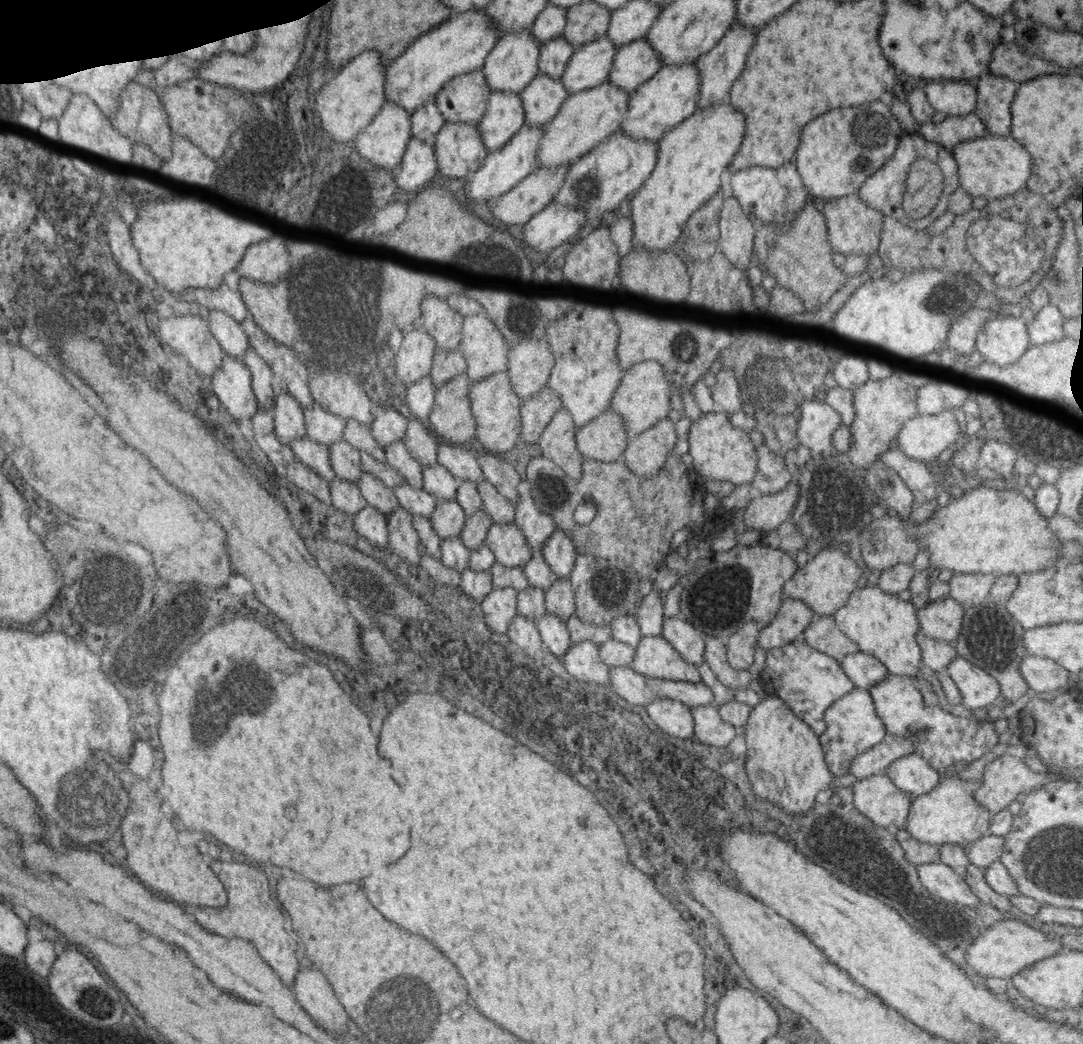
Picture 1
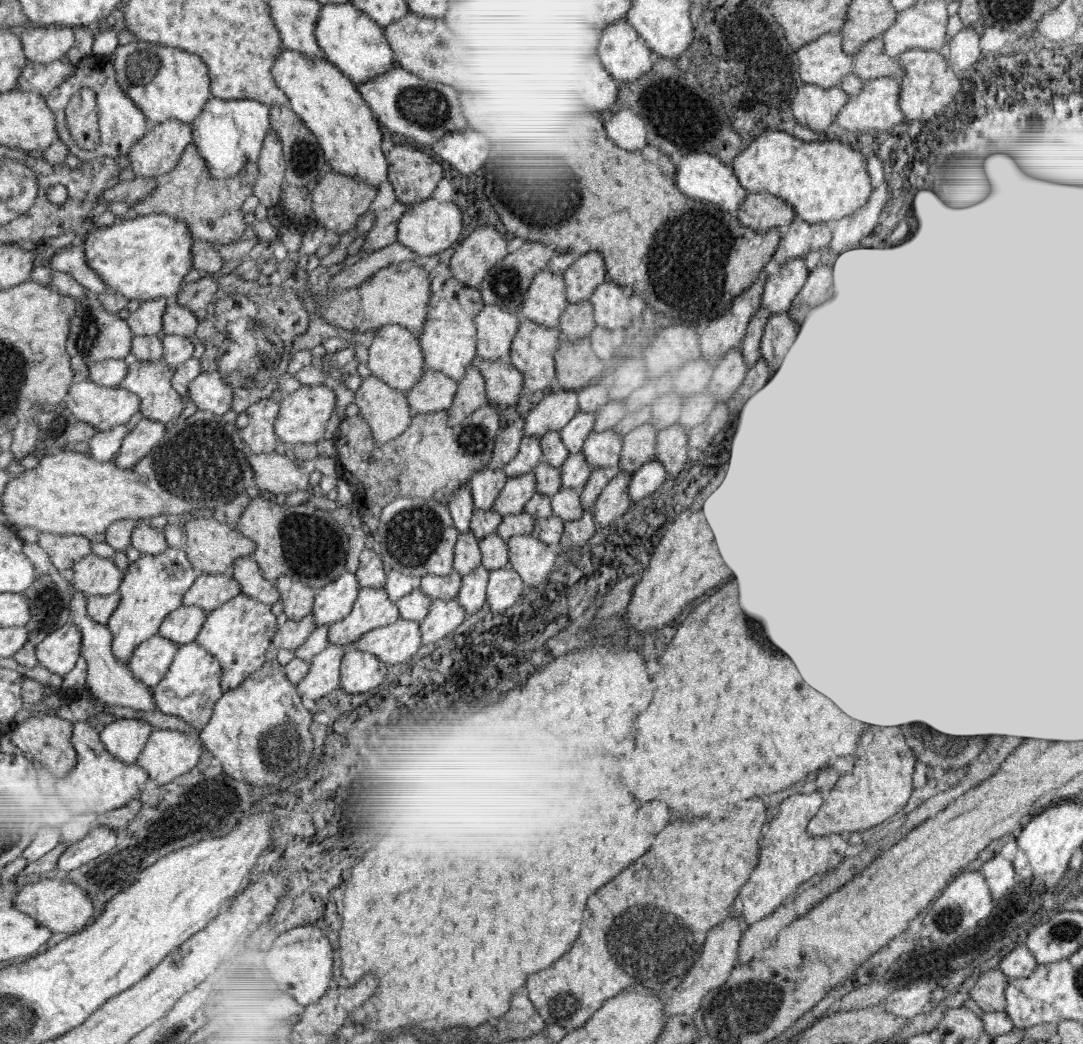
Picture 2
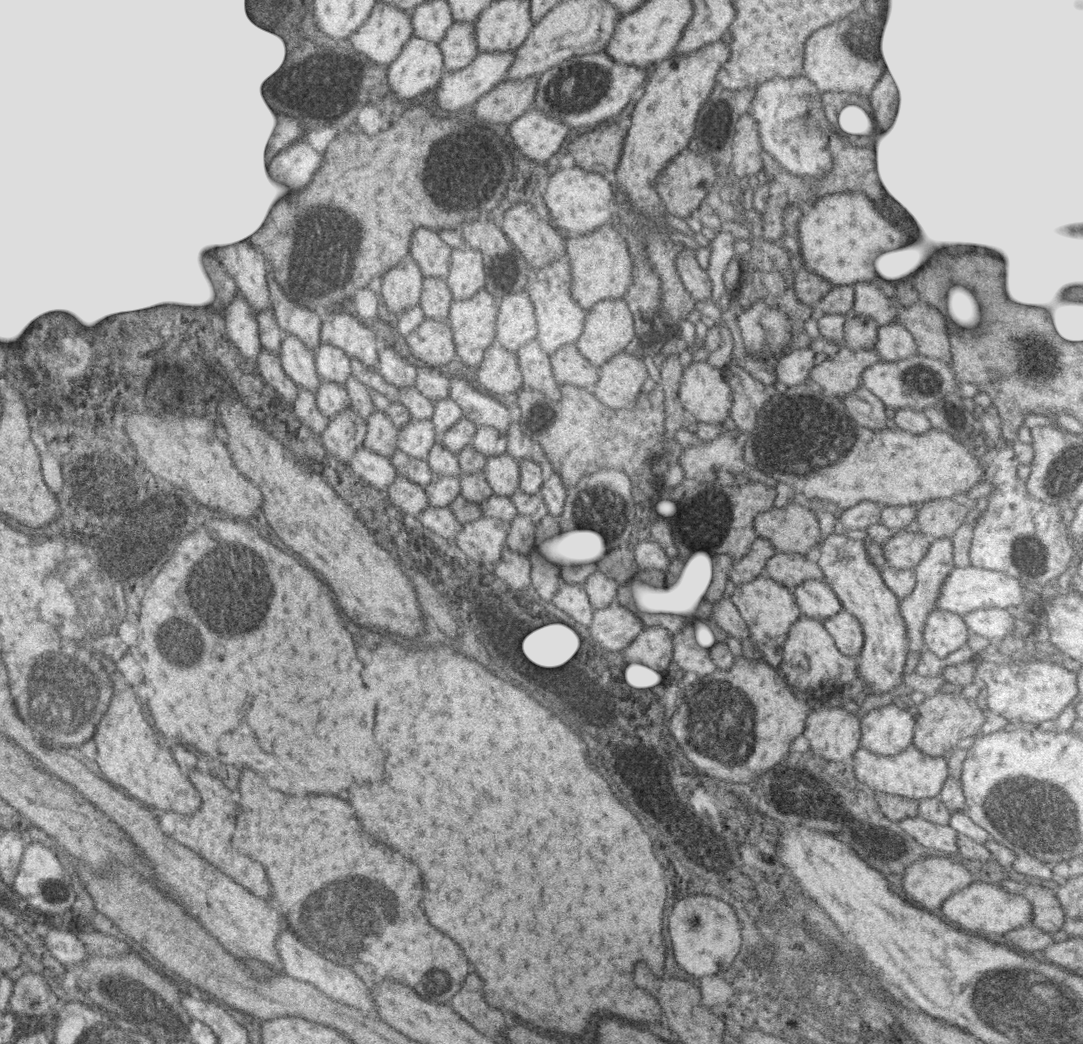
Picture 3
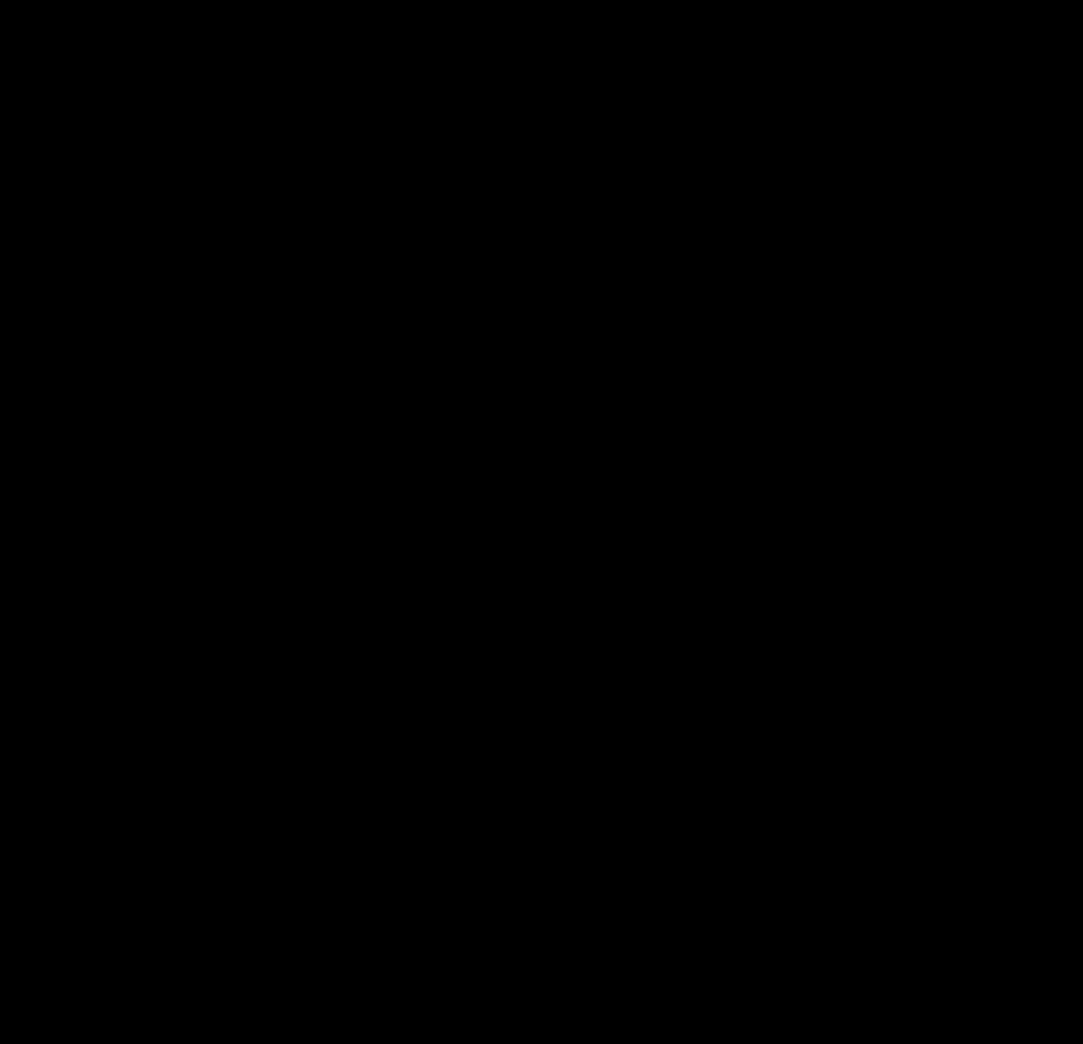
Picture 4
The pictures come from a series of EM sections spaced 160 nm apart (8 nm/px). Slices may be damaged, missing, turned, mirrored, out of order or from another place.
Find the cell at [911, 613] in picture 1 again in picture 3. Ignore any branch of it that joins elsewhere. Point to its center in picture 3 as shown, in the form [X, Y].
[848, 570]

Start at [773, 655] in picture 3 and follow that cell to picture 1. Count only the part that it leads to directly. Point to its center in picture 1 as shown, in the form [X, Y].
[809, 682]

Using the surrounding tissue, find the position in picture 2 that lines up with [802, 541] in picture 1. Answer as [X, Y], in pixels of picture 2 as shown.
[227, 496]

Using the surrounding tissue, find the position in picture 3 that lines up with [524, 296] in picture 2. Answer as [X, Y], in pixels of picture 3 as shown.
[490, 265]

